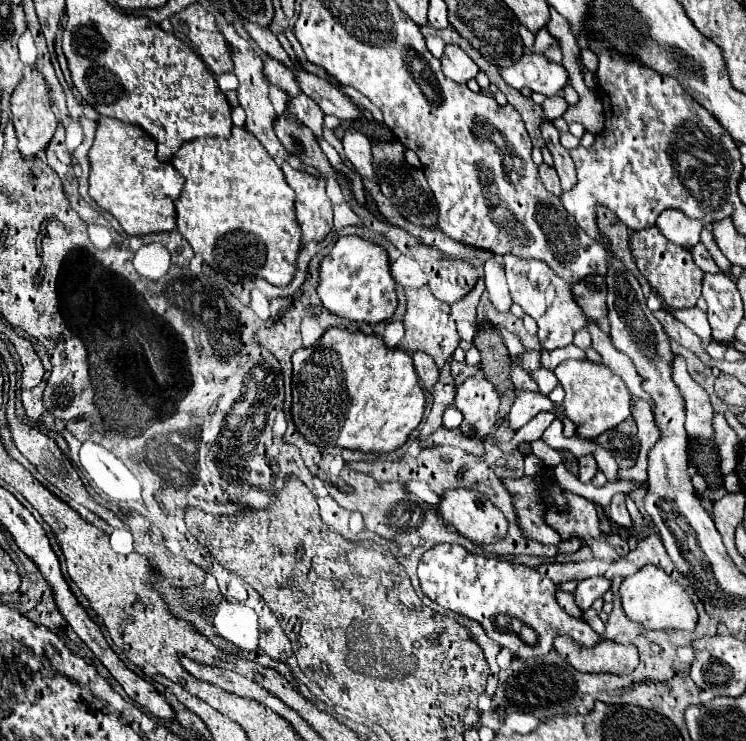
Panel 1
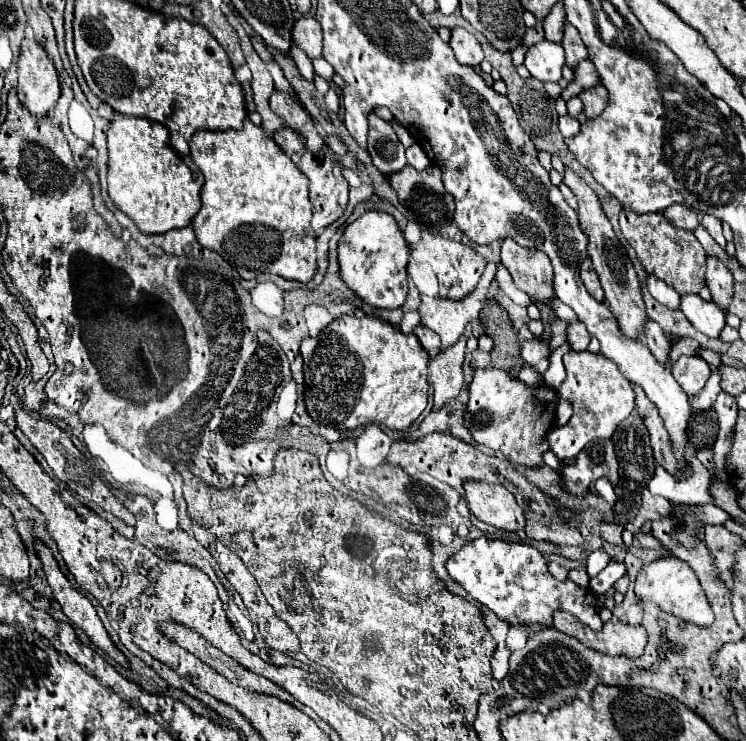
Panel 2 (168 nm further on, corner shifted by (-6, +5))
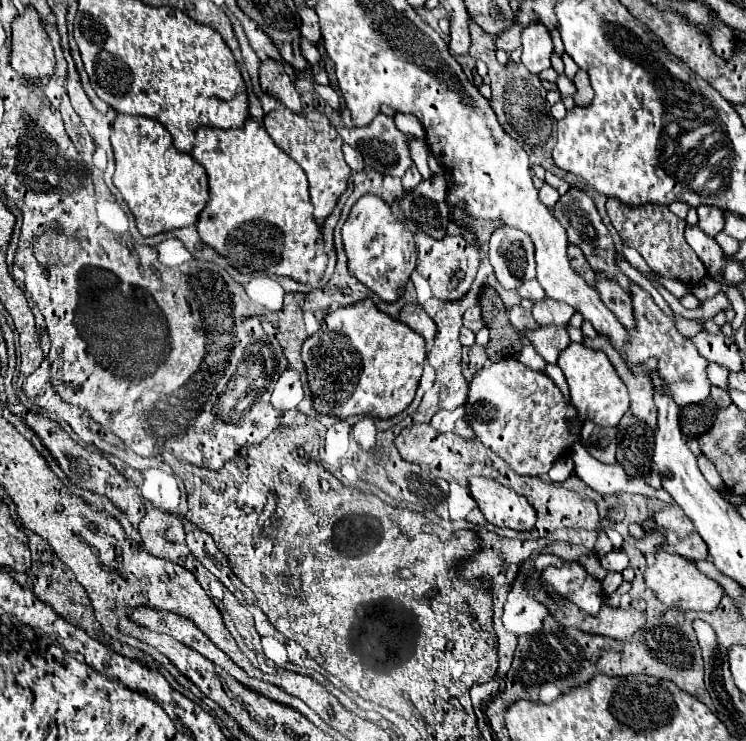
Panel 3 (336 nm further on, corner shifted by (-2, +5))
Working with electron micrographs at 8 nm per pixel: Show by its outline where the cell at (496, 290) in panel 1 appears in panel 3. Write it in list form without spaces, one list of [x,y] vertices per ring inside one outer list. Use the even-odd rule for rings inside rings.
[[[536,279],[524,283],[524,285],[518,289],[518,295],[520,295],[522,299],[532,301],[532,303],[538,303],[538,301],[544,301],[544,299],[546,299],[546,293],[544,293],[544,289],[536,283]]]

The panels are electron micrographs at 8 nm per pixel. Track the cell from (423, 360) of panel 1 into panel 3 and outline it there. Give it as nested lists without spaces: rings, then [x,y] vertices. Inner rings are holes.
[[[404,305],[400,311],[400,321],[412,327],[416,333],[420,333],[426,341],[432,341],[436,335],[434,321],[418,305]]]

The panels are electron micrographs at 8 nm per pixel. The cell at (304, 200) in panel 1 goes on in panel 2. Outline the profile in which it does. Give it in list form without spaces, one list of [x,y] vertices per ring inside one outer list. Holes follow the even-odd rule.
[[[286,125],[282,127],[282,131],[274,133],[274,141],[278,143],[278,147],[282,151],[286,151],[286,155],[298,165],[298,169],[310,179],[310,201],[314,205],[314,217],[312,217],[314,229],[332,225],[338,217],[342,217],[346,203],[348,203],[348,181],[342,177],[342,167],[340,167],[336,155],[326,145],[318,153],[310,151],[306,147],[306,139],[302,139],[302,135],[298,135],[294,129],[290,129]]]

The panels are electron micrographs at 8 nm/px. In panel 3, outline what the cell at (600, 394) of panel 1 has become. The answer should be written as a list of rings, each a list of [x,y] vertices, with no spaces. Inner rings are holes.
[[[570,343],[558,357],[568,387],[572,395],[572,403],[578,411],[580,423],[594,421],[600,427],[616,427],[622,415],[628,411],[628,391],[622,379],[618,379],[618,373],[614,371],[612,363],[606,359],[604,351],[594,351],[580,343]]]

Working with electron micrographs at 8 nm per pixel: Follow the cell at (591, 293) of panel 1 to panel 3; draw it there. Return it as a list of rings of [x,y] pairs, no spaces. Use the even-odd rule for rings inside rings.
[[[570,245],[570,247],[568,247],[568,259],[570,259],[572,269],[574,269],[578,275],[582,275],[584,281],[586,281],[590,287],[594,287],[594,285],[596,285],[596,275],[594,275],[594,271],[590,271],[590,265],[586,263],[586,257],[582,255],[582,251],[578,251],[578,247]]]

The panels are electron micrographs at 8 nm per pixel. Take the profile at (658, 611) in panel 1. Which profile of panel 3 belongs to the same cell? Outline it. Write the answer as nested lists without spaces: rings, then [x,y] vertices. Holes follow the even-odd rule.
[[[658,551],[654,563],[646,567],[644,583],[666,607],[676,607],[680,611],[714,611],[724,595],[724,589],[716,581],[704,577],[692,561],[666,551]]]

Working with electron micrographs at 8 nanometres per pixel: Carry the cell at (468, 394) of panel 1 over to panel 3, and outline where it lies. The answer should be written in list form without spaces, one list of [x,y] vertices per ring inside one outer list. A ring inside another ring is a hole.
[[[502,359],[480,369],[470,383],[464,409],[474,437],[520,475],[548,473],[552,463],[576,441],[566,425],[568,417],[576,417],[576,409],[566,405],[552,379],[528,369],[518,359]]]

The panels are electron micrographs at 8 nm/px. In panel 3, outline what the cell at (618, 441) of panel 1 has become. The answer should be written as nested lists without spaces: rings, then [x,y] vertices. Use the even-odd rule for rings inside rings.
[[[626,413],[618,423],[618,449],[616,461],[624,471],[634,477],[646,477],[652,469],[652,451],[654,451],[654,433],[646,423],[634,419],[632,413]]]

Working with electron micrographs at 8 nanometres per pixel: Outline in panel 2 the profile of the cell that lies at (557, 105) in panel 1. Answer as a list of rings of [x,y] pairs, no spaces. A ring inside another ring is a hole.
[[[588,59],[580,61],[574,69],[574,79],[568,83],[568,87],[562,91],[564,99],[570,99],[572,95],[582,93],[588,87],[594,87],[599,82],[599,75],[596,68]]]

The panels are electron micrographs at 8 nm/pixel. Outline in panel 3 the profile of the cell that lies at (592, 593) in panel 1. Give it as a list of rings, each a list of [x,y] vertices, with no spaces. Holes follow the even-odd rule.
[[[610,551],[600,559],[606,571],[624,571],[628,567],[628,555],[624,551]]]

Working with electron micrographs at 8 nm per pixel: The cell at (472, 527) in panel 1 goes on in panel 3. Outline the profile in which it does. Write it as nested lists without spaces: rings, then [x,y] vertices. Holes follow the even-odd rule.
[[[474,477],[468,487],[488,523],[516,531],[534,527],[536,515],[526,497],[488,477]]]

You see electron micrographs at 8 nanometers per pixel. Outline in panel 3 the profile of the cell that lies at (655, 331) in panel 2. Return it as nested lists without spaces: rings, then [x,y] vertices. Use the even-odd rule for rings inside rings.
[[[598,279],[596,289],[598,289],[602,301],[606,303],[606,307],[610,311],[614,311],[614,315],[618,315],[622,325],[626,329],[636,329],[634,307],[632,307],[630,295],[618,283],[606,283],[606,279]]]

